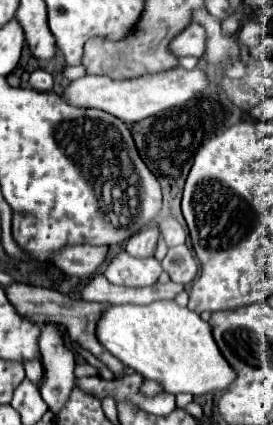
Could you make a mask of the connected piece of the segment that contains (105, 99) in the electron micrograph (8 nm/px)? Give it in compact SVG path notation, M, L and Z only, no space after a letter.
M180 66L164 70L164 72L156 72L156 74L146 74L146 76L138 76L138 78L128 78L128 80L112 80L108 76L82 76L74 82L68 84L68 88L64 90L64 98L76 106L82 108L98 108L104 110L120 120L124 120L126 124L134 124L140 122L144 118L156 116L158 112L176 108L176 106L184 106L188 100L192 100L196 94L204 92L210 86L210 76L200 70L184 70Z

